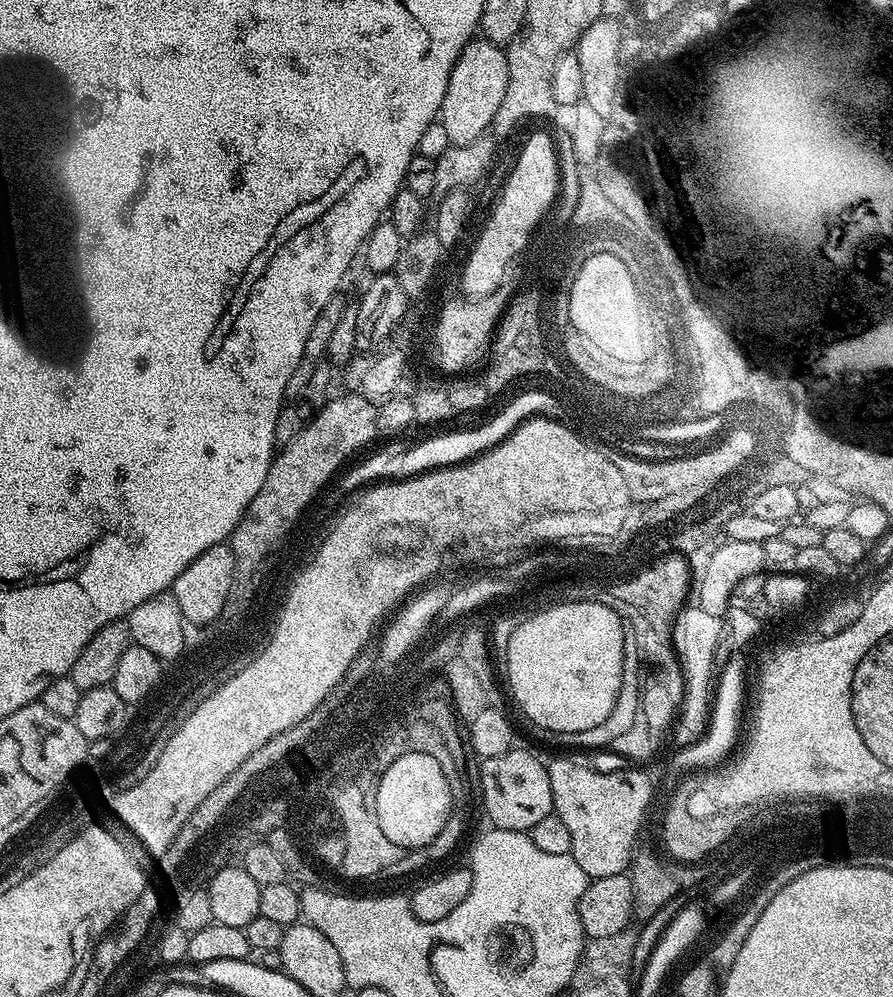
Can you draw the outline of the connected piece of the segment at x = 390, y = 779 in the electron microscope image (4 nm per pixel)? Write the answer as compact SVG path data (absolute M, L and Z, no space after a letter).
M407 753L378 776L374 805L386 838L403 850L427 846L442 830L454 808L442 768L434 758L422 753Z

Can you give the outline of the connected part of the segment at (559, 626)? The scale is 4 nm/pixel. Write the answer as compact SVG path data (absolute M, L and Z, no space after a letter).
M599 599L554 605L544 612L534 613L514 630L506 655L508 684L517 706L550 734L589 730L605 722L624 682L625 635L626 624L620 613Z

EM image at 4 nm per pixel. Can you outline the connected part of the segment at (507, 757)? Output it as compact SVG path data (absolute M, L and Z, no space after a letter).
M513 746L506 754L483 761L480 768L480 788L484 791L484 812L492 819L492 828L527 833L542 818L553 815L552 791L548 765L532 752Z

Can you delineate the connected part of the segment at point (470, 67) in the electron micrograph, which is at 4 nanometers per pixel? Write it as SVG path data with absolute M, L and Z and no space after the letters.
M483 38L469 40L458 62L454 62L438 117L446 128L450 145L474 142L489 131L487 128L491 129L495 125L498 106L502 106L502 98L506 95L507 81L507 51L501 45L492 44Z

